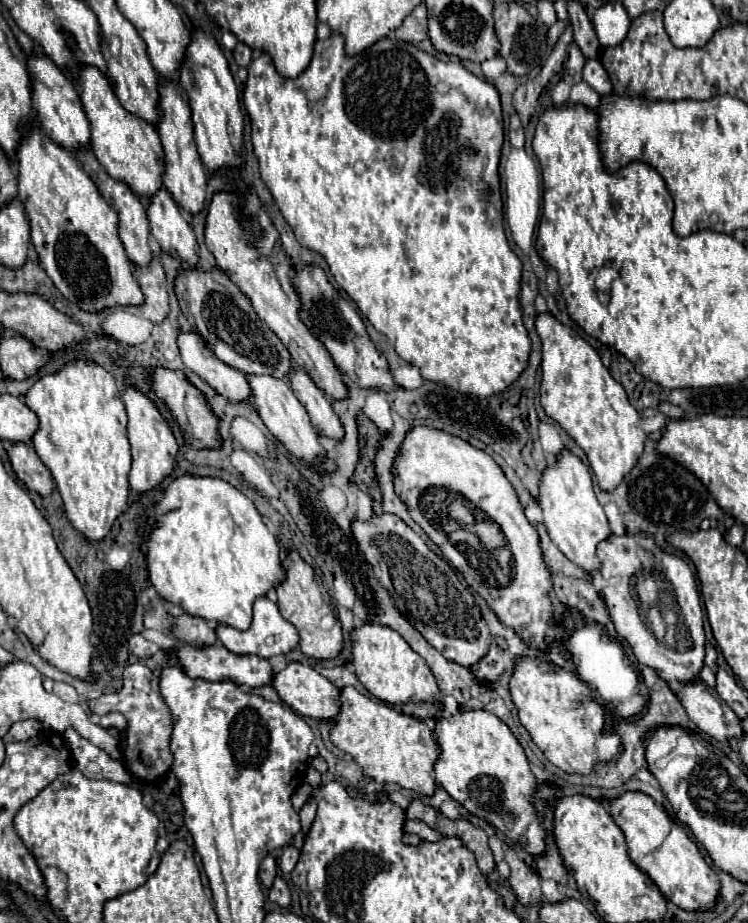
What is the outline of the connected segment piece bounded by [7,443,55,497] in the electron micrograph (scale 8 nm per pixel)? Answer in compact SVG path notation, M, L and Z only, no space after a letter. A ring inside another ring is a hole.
M13 443L7 449L7 455L11 459L11 467L15 475L27 485L27 489L37 491L41 497L53 491L55 487L53 477L49 469L43 465L43 461L37 457L31 443Z

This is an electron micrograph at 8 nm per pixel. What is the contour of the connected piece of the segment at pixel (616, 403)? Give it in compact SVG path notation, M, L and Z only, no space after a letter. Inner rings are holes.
M551 313L535 315L535 331L543 343L541 405L545 413L553 417L577 441L577 445L583 447L599 487L605 491L615 489L641 457L647 435L659 433L659 429L667 425L669 417L665 413L657 413L645 423L635 407L631 407L625 389L601 363L599 353L581 339L575 329L563 325Z

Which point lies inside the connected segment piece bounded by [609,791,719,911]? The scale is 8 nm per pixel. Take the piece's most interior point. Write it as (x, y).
(657, 845)

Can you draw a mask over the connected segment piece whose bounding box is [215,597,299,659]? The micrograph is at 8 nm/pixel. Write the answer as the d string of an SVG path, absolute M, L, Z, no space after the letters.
M259 597L253 603L253 621L251 621L249 629L239 631L239 629L233 629L229 625L219 625L215 629L215 633L217 633L217 639L231 653L237 653L237 655L259 655L263 659L269 659L269 657L275 657L275 655L285 655L285 653L289 653L291 649L295 649L299 645L297 629L289 621L283 619L283 615L279 613L277 605L273 601L269 601L267 597Z

